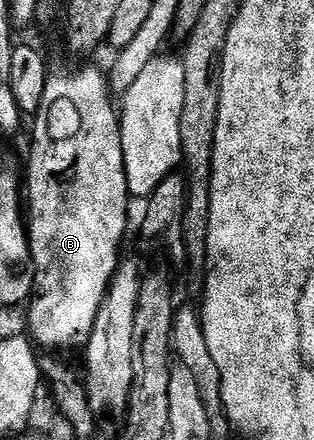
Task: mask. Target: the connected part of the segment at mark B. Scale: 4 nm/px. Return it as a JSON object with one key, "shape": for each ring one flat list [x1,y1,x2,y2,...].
{"shape":[[96,66,68,70,65,74,52,72,46,92,42,92,42,104,34,115,36,139,28,158,28,174,26,170,26,229,38,293,26,306,27,333,37,347,45,346,48,352,87,345,108,285,122,260,116,246,123,244,128,230,130,195,123,163,120,114,115,105,112,107,111,96,109,79]]}

